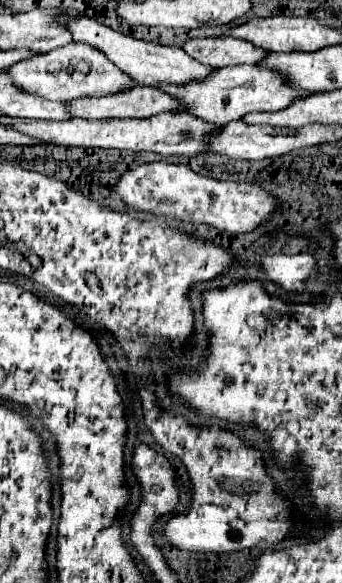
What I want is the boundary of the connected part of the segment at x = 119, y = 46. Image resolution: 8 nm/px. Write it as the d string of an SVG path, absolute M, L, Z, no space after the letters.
M63 17L63 21L71 29L73 41L83 41L83 43L89 43L89 45L97 45L97 49L103 51L119 69L123 69L127 75L131 75L137 85L159 87L159 85L167 83L167 85L183 87L183 85L189 85L193 81L203 81L215 71L215 67L201 65L199 61L189 57L179 47L167 47L167 45L157 45L157 43L147 43L147 41L133 39L133 37L123 35L123 33L119 33L119 31L107 27L107 25L97 23L91 17L81 17L81 19L71 19L71 21L67 21L67 17Z

